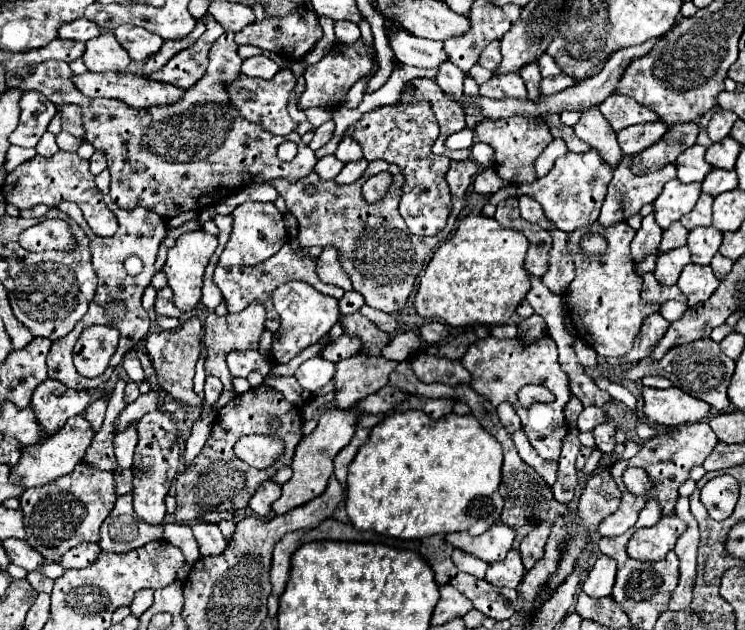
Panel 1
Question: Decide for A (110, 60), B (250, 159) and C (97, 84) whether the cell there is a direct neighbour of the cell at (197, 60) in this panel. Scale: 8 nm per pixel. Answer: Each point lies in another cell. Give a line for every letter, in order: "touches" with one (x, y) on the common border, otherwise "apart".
A: apart
B: touches (208, 61)
C: touches (166, 83)

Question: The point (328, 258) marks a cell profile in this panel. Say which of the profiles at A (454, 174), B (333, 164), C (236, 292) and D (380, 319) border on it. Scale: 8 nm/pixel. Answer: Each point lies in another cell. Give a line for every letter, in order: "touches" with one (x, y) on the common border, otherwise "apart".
A: touches (340, 263)
B: apart
C: touches (324, 281)
D: apart

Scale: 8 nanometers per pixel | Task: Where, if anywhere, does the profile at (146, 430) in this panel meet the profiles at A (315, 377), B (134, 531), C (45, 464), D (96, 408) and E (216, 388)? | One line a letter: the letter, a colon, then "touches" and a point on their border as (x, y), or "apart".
A: apart
B: touches (139, 517)
C: apart
D: apart
E: apart

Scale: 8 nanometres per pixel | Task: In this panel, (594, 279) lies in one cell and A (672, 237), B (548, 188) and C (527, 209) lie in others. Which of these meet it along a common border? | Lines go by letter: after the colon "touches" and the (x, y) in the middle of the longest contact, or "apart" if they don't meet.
A: apart
B: touches (583, 228)
C: apart

